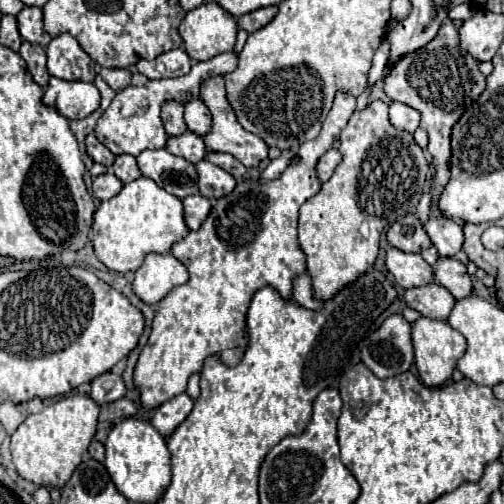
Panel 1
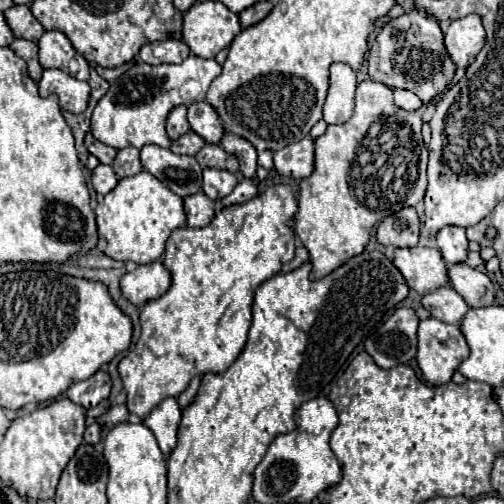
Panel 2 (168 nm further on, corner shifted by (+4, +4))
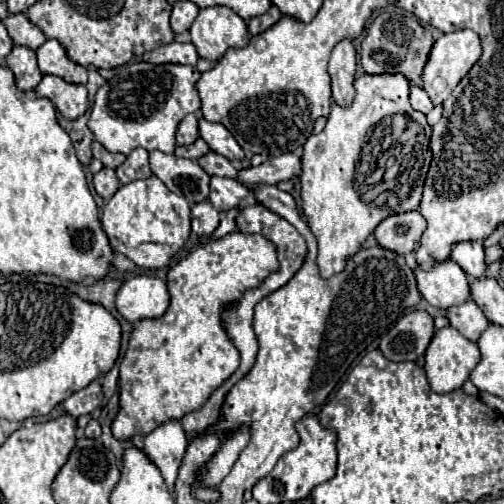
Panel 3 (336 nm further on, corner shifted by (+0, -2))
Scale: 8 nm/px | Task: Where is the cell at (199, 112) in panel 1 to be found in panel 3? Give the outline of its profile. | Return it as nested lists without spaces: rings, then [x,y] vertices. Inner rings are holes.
[[[203,116],[199,118],[199,136],[209,144],[209,148],[225,158],[229,158],[231,162],[243,160],[245,154],[241,150],[241,146],[237,144],[237,140],[231,136],[231,132],[217,122],[209,122]]]

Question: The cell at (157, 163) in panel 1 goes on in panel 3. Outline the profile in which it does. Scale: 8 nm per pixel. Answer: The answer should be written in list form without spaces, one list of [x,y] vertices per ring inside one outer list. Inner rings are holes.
[[[159,150],[149,152],[151,172],[175,194],[185,196],[189,204],[209,198],[209,174],[193,160],[177,158]]]

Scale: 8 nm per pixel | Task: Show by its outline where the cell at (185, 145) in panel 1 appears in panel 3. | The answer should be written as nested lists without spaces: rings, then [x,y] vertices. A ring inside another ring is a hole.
[[[197,138],[193,144],[189,146],[179,146],[175,150],[175,156],[181,156],[181,158],[189,158],[189,160],[199,160],[201,156],[205,156],[209,152],[209,146],[205,140]]]

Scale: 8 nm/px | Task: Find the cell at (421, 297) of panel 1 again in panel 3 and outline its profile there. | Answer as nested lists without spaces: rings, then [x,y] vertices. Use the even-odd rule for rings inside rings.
[[[473,300],[447,308],[447,318],[449,318],[449,324],[471,342],[477,342],[481,330],[485,330],[485,326],[489,326],[489,320],[485,318],[481,308]]]

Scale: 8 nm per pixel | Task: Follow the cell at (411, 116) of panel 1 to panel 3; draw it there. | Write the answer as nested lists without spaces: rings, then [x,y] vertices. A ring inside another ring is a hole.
[[[411,86],[409,102],[411,102],[411,108],[413,108],[413,110],[419,110],[419,112],[423,112],[423,114],[427,114],[427,112],[433,110],[433,104],[431,104],[427,92],[421,90],[421,88],[417,88],[417,86]]]

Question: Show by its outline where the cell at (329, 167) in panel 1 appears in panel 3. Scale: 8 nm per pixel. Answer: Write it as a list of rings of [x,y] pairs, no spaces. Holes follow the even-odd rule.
[[[281,154],[273,156],[261,166],[253,166],[249,170],[239,170],[239,182],[245,186],[251,184],[279,184],[301,174],[301,158],[297,154]]]

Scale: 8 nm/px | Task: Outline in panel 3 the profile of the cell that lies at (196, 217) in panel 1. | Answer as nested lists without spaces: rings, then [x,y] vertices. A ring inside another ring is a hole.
[[[209,200],[199,202],[191,208],[191,226],[193,232],[201,238],[207,238],[215,232],[215,228],[219,226],[219,212],[211,206]]]

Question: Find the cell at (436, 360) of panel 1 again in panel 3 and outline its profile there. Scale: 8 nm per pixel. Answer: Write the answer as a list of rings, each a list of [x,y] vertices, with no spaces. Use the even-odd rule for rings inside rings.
[[[445,326],[441,330],[435,330],[431,344],[425,352],[425,372],[427,372],[427,380],[431,384],[431,390],[437,394],[447,394],[451,390],[461,388],[463,382],[469,378],[471,370],[477,366],[479,358],[481,358],[481,354],[479,354],[477,344],[467,340],[455,328]]]

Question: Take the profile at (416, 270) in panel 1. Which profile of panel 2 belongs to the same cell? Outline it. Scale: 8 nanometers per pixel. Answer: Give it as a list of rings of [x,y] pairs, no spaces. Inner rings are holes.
[[[433,246],[397,248],[393,264],[401,270],[409,288],[419,294],[429,294],[437,288],[449,286],[447,264],[441,252]]]

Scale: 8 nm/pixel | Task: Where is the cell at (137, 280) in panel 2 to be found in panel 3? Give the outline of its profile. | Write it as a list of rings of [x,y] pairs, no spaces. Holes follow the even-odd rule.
[[[133,276],[117,292],[117,310],[129,322],[159,318],[169,306],[167,284],[155,276]]]

